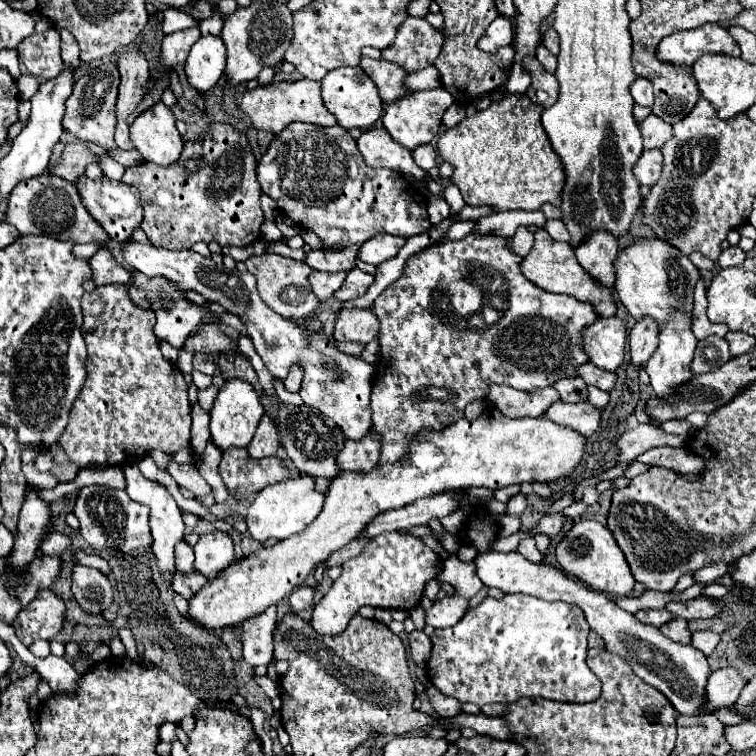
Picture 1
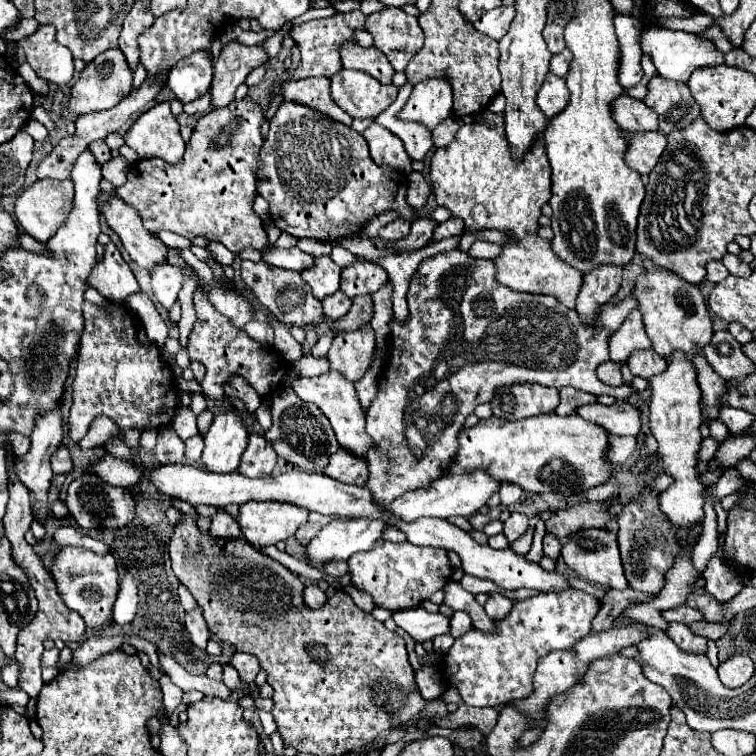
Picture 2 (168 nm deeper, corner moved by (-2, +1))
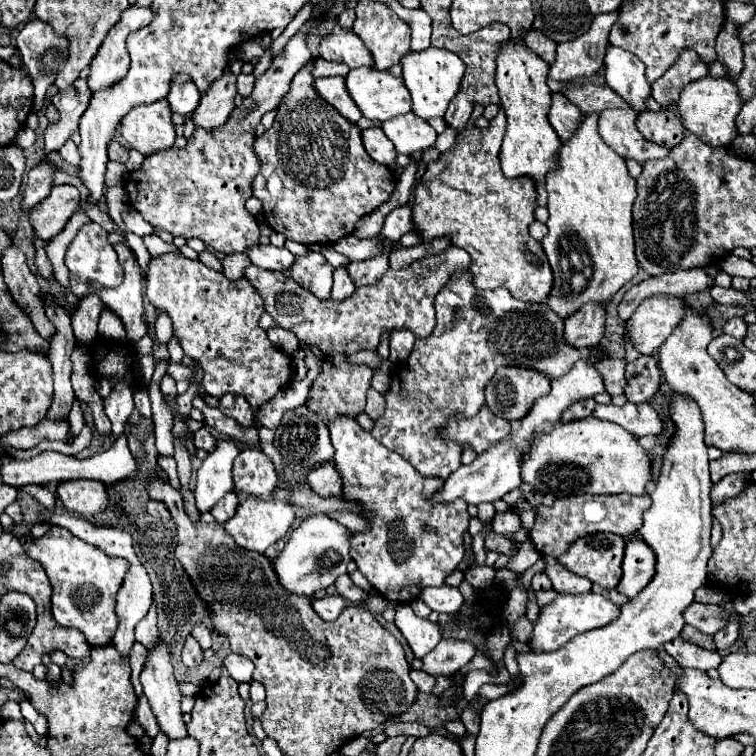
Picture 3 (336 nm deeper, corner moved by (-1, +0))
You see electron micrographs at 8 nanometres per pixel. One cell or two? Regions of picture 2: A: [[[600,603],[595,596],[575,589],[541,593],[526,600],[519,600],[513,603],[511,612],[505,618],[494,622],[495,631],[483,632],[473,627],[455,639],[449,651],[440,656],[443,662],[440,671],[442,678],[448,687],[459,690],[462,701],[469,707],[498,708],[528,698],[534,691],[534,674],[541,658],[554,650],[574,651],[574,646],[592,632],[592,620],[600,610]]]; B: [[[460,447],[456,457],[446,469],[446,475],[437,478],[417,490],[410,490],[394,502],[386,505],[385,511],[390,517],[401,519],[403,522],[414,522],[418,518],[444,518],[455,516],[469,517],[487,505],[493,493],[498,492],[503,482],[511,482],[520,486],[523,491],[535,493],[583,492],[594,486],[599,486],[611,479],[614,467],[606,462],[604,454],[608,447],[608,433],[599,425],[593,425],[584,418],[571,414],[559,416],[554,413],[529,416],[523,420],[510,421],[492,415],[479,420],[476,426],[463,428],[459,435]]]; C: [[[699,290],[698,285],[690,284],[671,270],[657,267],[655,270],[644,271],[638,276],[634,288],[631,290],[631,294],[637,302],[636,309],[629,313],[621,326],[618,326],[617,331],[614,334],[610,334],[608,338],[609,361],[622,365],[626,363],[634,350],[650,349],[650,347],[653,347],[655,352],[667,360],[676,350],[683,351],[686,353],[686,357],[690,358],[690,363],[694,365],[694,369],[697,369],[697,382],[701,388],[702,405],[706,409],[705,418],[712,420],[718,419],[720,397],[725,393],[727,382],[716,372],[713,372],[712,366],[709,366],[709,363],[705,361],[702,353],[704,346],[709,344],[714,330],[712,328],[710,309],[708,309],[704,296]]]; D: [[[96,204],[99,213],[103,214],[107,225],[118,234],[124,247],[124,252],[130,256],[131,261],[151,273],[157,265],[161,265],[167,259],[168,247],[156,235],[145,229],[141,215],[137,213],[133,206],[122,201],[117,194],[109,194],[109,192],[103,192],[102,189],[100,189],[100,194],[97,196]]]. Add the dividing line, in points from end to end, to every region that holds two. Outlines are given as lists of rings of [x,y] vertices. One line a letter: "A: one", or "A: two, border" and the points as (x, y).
A: one
B: two, border (446, 475), (483, 469), (501, 483)
C: two, border (636, 308), (641, 315), (651, 346)
D: one

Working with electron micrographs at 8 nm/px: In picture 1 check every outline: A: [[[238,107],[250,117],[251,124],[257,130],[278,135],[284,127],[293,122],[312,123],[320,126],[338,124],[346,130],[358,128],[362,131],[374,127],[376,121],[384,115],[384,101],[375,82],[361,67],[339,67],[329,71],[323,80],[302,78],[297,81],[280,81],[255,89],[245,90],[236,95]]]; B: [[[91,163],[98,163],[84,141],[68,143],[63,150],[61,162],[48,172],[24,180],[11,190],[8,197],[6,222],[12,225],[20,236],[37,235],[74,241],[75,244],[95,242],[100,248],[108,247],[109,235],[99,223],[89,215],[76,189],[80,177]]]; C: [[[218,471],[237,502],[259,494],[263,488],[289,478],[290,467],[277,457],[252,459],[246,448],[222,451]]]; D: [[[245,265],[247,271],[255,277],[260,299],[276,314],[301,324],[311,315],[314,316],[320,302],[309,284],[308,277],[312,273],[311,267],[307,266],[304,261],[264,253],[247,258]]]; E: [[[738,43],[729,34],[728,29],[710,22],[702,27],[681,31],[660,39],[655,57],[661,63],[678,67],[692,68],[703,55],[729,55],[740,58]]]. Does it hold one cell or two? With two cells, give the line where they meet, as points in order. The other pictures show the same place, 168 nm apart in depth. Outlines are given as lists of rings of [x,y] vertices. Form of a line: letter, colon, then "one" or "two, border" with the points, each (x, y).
A: two, border (320, 81), (322, 101), (338, 123)
B: two, border (47, 172), (61, 176), (75, 184)
C: one
D: one
E: one

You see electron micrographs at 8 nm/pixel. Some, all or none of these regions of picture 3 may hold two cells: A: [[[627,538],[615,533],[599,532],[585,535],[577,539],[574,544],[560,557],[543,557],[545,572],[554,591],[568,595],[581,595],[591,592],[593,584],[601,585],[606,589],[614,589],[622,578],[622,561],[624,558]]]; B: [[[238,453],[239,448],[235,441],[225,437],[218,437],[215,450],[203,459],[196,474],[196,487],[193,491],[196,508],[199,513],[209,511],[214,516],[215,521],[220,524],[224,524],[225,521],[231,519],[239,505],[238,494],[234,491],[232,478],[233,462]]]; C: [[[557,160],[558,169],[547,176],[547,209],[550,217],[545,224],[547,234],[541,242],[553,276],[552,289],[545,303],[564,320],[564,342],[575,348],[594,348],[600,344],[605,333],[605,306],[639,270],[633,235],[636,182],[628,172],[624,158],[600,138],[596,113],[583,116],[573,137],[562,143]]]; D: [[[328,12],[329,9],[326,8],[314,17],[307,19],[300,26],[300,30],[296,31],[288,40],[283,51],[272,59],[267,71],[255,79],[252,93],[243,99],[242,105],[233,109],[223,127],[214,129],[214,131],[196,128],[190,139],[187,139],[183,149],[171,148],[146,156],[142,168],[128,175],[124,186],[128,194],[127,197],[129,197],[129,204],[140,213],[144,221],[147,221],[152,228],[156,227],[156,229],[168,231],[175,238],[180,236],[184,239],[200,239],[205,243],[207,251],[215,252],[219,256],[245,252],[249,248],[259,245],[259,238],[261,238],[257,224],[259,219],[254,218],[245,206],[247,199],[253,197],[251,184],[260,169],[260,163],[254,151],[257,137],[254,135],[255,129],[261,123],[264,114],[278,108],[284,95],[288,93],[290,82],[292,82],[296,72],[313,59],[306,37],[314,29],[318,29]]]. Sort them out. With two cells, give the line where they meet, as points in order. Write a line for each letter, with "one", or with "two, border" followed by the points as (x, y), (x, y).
A: two, border (557, 558), (556, 560), (561, 565), (575, 574), (583, 576), (592, 584)
B: two, border (233, 491), (227, 492), (209, 511)
C: two, border (604, 306), (600, 302), (586, 302), (564, 320)
D: one

